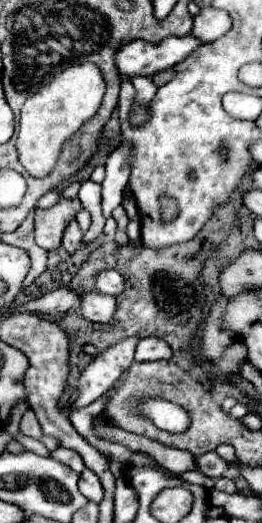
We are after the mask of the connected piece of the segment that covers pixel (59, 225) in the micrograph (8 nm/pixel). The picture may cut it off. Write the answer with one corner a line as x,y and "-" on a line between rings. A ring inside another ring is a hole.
59,197
57,205
49,209
35,209
35,243
43,249
57,249
61,245
61,235
71,217
81,209
81,201

